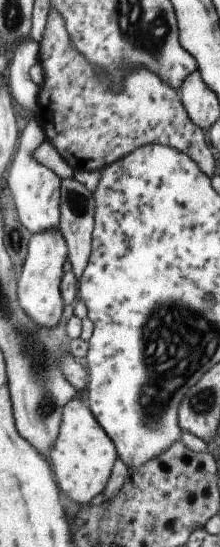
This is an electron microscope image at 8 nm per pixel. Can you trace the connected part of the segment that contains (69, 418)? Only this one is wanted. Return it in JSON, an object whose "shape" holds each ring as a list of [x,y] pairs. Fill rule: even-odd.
{"shape":[[[72,398],[62,409],[58,435],[48,449],[53,479],[62,496],[75,504],[88,504],[101,493],[110,477],[116,452],[112,441],[92,417],[83,398]]]}

